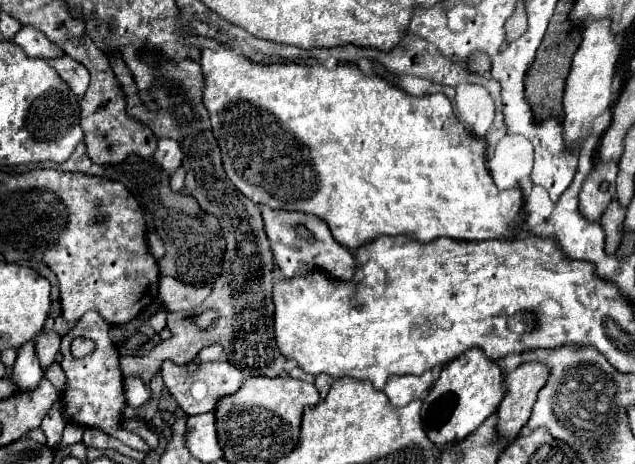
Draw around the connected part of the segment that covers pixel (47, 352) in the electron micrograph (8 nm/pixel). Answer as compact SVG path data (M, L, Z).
M45 329L35 337L35 351L42 369L47 369L55 361L55 355L59 351L59 341L61 337L55 331L45 331Z

